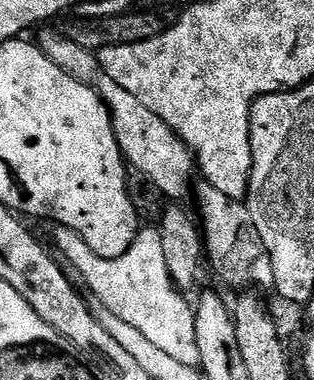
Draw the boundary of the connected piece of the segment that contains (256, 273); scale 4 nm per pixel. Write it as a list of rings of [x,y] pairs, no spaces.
[[[203,180],[195,183],[194,198],[195,194],[196,206],[200,209],[198,222],[202,227],[203,249],[217,276],[236,292],[260,288],[256,286],[274,287],[274,264],[270,264],[270,252],[266,250],[266,244],[262,244],[262,236],[258,236],[258,227],[254,225],[247,205],[225,196],[214,188],[214,184]]]

